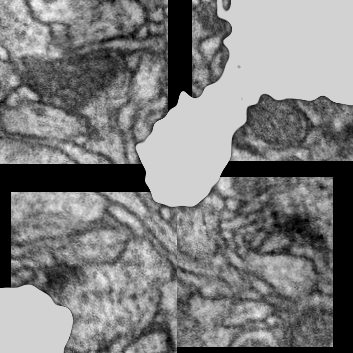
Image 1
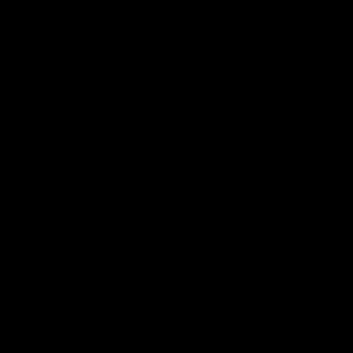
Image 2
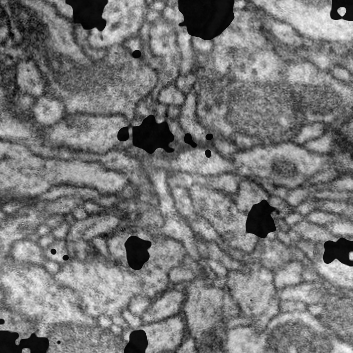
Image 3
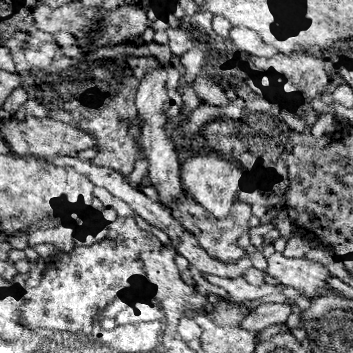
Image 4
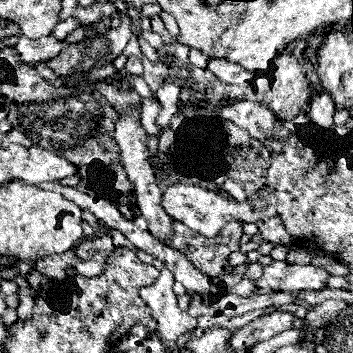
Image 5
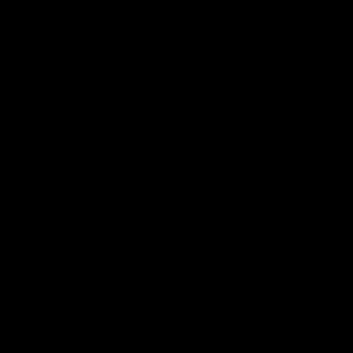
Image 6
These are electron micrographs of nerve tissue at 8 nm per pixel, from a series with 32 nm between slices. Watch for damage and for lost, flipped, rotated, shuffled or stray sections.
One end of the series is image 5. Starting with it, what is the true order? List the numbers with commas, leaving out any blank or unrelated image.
5, 4, 1, 3

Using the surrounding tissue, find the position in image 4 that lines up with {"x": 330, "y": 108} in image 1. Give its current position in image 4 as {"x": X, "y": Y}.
{"x": 313, "y": 120}

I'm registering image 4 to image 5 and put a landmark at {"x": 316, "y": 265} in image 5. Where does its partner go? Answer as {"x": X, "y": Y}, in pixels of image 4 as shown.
{"x": 311, "y": 260}

